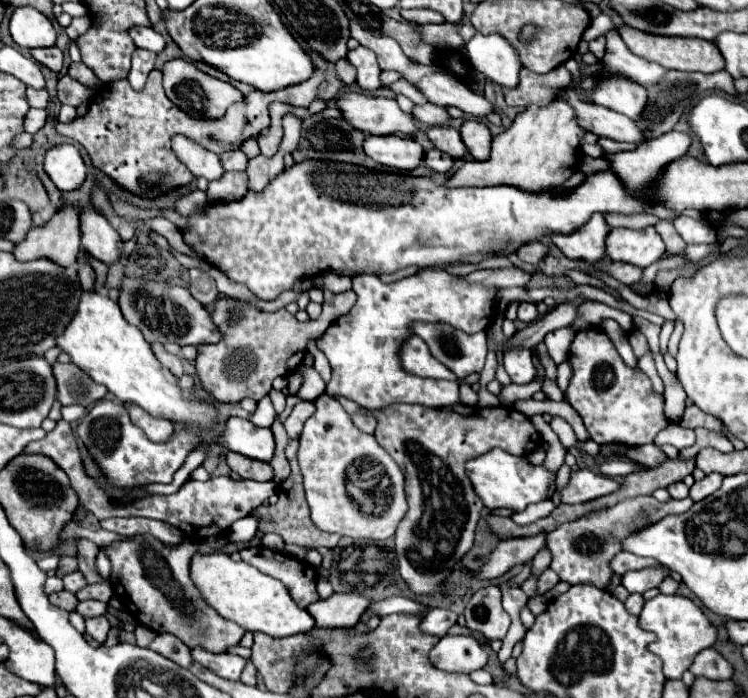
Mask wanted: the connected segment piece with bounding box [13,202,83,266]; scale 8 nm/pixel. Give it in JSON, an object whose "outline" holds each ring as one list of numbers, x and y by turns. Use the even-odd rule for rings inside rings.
{"outline":[[65,204,61,206,43,226,33,226,27,234,27,238,23,242,19,242,13,250,15,258,19,258,21,262,27,262,31,258,41,258,47,256,53,262,59,262,61,266,71,266,77,260,79,248,81,248,81,210,83,206,77,204]]}

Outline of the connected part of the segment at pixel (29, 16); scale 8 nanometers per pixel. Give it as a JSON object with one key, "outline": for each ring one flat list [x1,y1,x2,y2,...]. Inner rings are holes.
{"outline":[[19,6,11,16,11,36,21,48,53,46,57,30,53,22,33,6]]}

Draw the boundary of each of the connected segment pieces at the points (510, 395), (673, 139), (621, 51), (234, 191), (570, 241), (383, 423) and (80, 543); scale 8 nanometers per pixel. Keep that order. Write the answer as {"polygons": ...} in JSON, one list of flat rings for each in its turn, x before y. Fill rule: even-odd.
{"polygons":[[[539,378,539,380,533,380,529,384,523,384,523,386,515,386,515,384,509,384,501,390,499,394,499,400,501,402,507,402,507,404,513,404,515,400,525,400,525,398,531,398,533,392,539,392,541,386,543,386,543,380,545,378]],[[671,130,659,138,651,138,647,144,637,146,635,150,607,154,607,158,613,162,611,168,615,174,619,174,627,186,643,186,643,182,651,182,651,178,655,178,659,170,667,166,667,162,685,156,689,144,689,134]],[[615,30,607,32,605,38,607,38,607,50,605,50,605,56,599,60,603,64,603,72,623,74,643,88,659,84,661,78,667,74,667,70,663,66,635,56,623,44,623,40,619,38,619,34]],[[225,172,219,180,209,182,207,198,209,202,223,202,223,200,237,200,247,192,249,178,245,172]],[[593,214,587,226,581,226,575,234,553,234,553,244,571,260,583,260,587,264,597,264,605,258,605,238,609,234,609,224,601,214]],[[391,404,377,416,375,438,405,474,405,496,409,510,395,532,395,554,401,578,415,594,437,594,445,588,445,580,453,574,453,566,457,566,473,546,475,526,483,508,483,502,465,472,465,464,493,448,501,448,513,456,527,456,537,448,537,440,541,444,541,436,531,420,515,408,475,408,465,404,449,408,423,408,419,404]],[[73,538,75,544,77,544,77,560,79,560,79,570,85,574,87,582,93,584,93,582,99,582,99,574,95,570,95,556,99,552,99,546,85,540,85,538]]]}

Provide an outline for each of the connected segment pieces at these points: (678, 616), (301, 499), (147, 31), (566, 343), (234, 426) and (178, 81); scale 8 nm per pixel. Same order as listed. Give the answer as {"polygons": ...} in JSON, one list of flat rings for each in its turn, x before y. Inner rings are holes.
{"polygons":[[[659,594,653,600,645,602,643,612,639,614,639,626,647,632,657,634,657,640,649,644,649,650,663,660,663,674,665,678,677,680,681,674,691,666,697,652,709,648,717,640,717,628,709,622,705,612,685,596,665,596]],[[291,440,287,446,287,460,291,462,291,476,279,484,279,490,277,490,279,502,275,506,259,506,251,514,259,518,261,532,275,532,285,540,285,544,297,544,297,546,305,546,305,548,321,548,321,546,335,548,341,536,319,530,317,526,313,526,311,518,309,518,309,506,307,506,305,494,303,494,303,478,299,474,299,464,297,464,297,448,299,448,297,440]],[[133,26,133,28,129,28,129,36,133,38,137,48,145,48,145,50,151,50,151,52,161,52,165,48,163,36,159,36,153,28]],[[569,327,557,329,545,336,543,341,545,346,547,346,547,352,549,352,549,356,557,364,561,364,563,360,567,360,568,349,574,336,574,330,571,332,571,328]],[[229,418,225,434,219,438,219,444,227,446,233,452,239,452,243,456,269,462,273,458,275,440,271,428,255,426,249,420,243,418]],[[181,58,169,60,163,66,163,86,165,86,167,98,177,108,181,108,185,114,189,114,191,118,207,118,207,120,223,118,231,104,243,100,243,94,235,86,201,72,199,68,195,68,193,62,187,62,187,60,181,60]]]}

